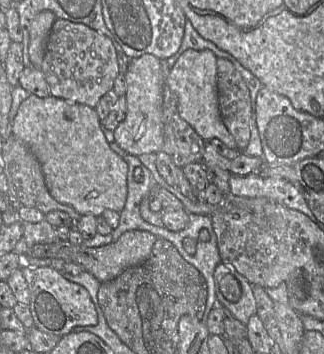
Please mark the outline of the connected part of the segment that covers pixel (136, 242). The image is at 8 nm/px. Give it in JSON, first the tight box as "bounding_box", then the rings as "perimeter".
{"bounding_box":[26,231,157,283],"perimeter":[[[127,231],[117,241],[101,247],[84,247],[60,239],[55,243],[27,247],[26,255],[36,258],[58,258],[66,263],[75,263],[103,283],[116,278],[128,268],[144,263],[149,258],[156,240],[157,236],[148,231]]]}

